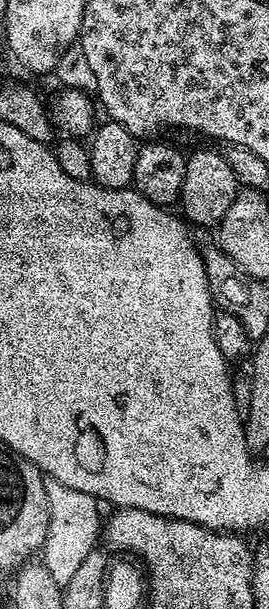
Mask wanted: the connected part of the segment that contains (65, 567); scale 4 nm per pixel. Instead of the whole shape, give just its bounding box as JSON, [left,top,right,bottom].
[43,479,103,586]

